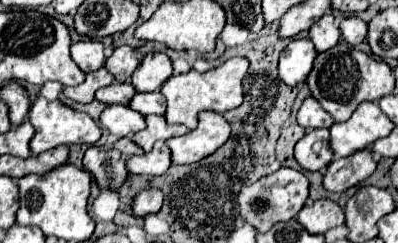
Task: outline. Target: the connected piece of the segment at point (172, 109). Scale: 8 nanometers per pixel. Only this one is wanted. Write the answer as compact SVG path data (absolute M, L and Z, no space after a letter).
M233 57L223 65L219 65L217 69L209 69L207 73L197 73L195 69L191 69L189 73L183 73L183 75L171 75L169 83L163 83L163 87L159 89L167 101L165 119L169 123L183 123L189 129L195 129L199 111L209 109L209 111L225 113L233 107L239 107L243 99L241 81L247 69L249 69L249 61L245 57Z

